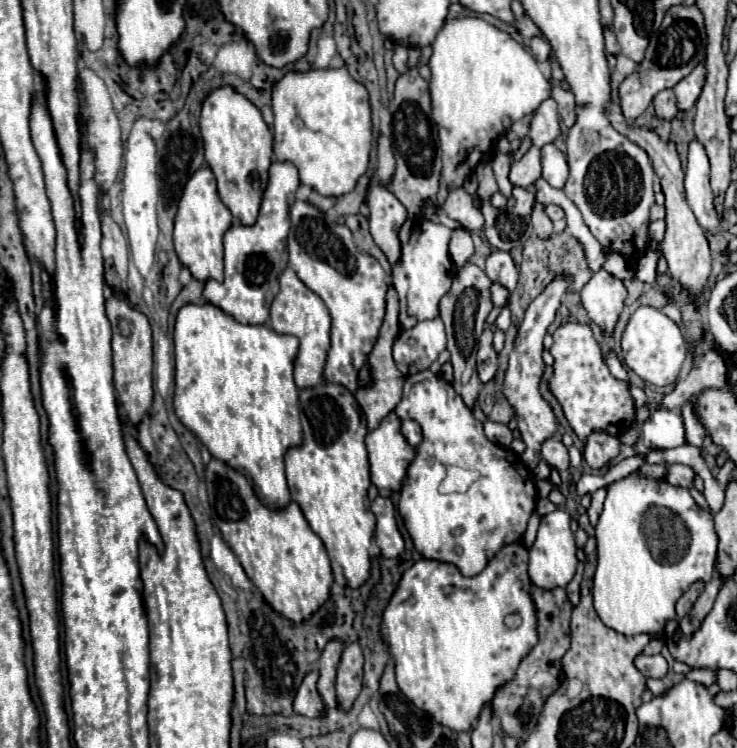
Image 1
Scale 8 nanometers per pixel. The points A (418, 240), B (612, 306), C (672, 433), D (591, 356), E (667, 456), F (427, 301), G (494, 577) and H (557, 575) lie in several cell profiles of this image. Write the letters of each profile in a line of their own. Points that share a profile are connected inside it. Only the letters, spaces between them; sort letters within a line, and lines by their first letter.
A F
B
C
D
E
G
H

